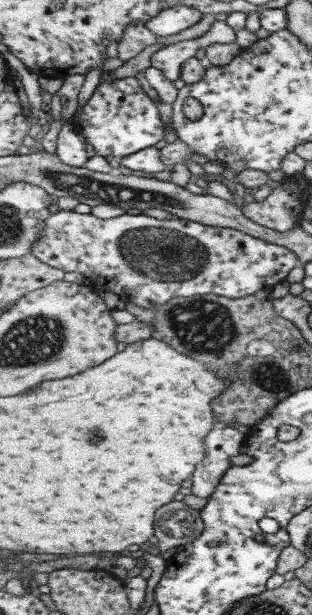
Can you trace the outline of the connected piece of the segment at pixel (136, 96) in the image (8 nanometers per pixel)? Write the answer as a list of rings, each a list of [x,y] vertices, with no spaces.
[[[125,77],[100,82],[85,105],[79,109],[78,129],[84,140],[95,149],[96,154],[125,157],[154,147],[164,140],[164,122],[158,106],[142,90],[136,77]]]

